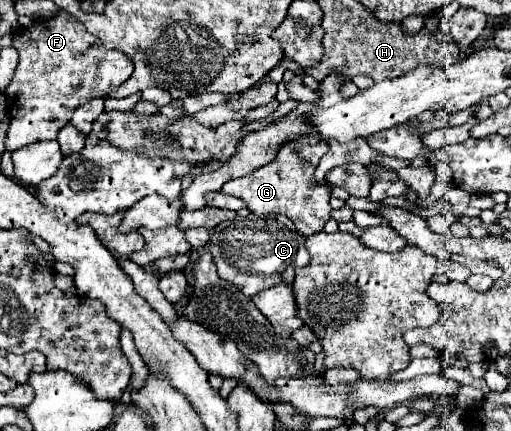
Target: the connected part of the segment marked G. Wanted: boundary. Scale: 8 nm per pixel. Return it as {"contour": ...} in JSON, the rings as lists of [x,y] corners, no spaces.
{"contour":[[[303,139],[303,143],[287,143],[281,147],[277,159],[267,165],[261,167],[245,177],[239,179],[231,179],[227,181],[219,191],[225,195],[233,195],[245,201],[247,209],[251,209],[251,213],[259,213],[259,215],[267,215],[267,213],[281,213],[285,217],[289,217],[297,231],[305,237],[313,235],[313,233],[321,233],[323,225],[331,219],[331,185],[329,183],[315,183],[313,173],[315,167],[319,163],[319,159],[329,151],[329,143],[307,143],[307,139]]]}

